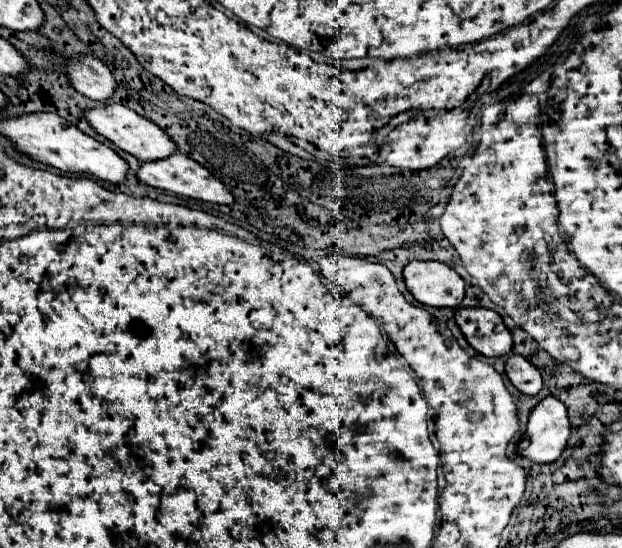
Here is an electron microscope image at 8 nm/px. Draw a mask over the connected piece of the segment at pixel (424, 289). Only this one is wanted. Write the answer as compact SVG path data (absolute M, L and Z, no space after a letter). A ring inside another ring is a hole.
M411 262L403 270L403 280L419 304L457 308L465 296L463 278L441 262Z

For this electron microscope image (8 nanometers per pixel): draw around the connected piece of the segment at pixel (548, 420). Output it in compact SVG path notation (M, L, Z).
M547 396L529 414L525 432L529 444L521 448L519 454L539 464L555 462L565 450L569 434L571 424L567 418L565 404L553 396Z

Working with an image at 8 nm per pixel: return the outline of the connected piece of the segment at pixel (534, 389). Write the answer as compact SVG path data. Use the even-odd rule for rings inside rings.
M509 354L507 362L505 362L505 372L507 372L507 378L511 380L511 384L523 392L523 394L529 394L529 396L535 396L539 394L543 382L541 382L541 374L539 370L529 362L525 360L523 356L517 356L517 354Z

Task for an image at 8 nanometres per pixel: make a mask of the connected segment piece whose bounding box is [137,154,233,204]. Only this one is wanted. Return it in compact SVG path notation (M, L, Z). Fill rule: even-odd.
M171 154L171 156L161 158L161 160L141 162L141 166L137 170L137 180L147 184L147 186L161 188L161 190L167 190L167 192L173 192L173 194L181 194L181 196L189 196L189 198L195 198L195 200L203 200L203 202L233 204L233 196L229 194L229 190L225 190L223 182L217 180L213 174L209 174L209 170L201 168L191 158L187 158L185 154Z

